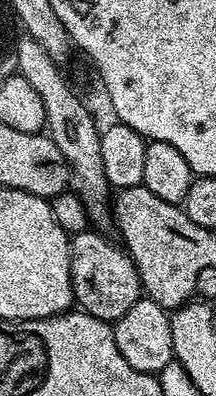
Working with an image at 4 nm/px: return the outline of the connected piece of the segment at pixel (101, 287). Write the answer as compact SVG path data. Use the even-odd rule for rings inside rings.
M99 230L76 232L71 241L71 285L75 291L75 304L90 316L114 322L141 298L139 271L131 257L118 243L106 240Z

